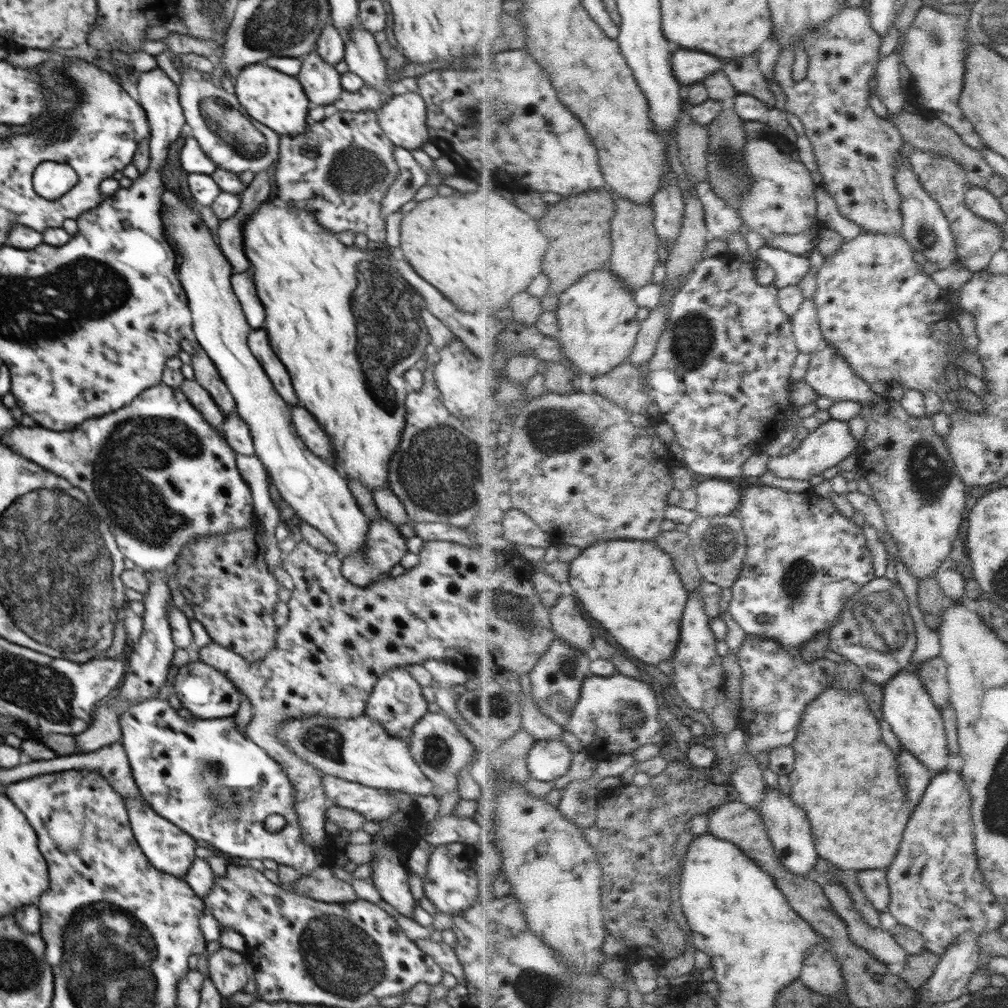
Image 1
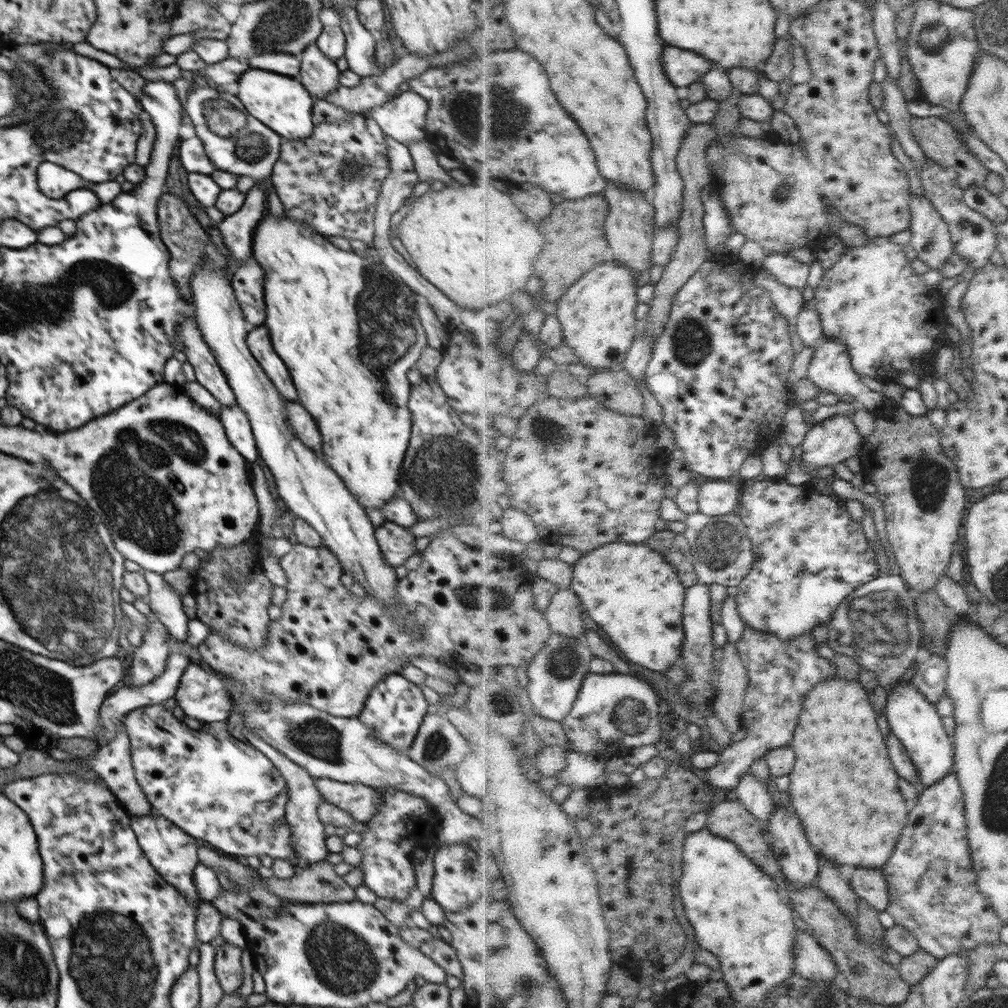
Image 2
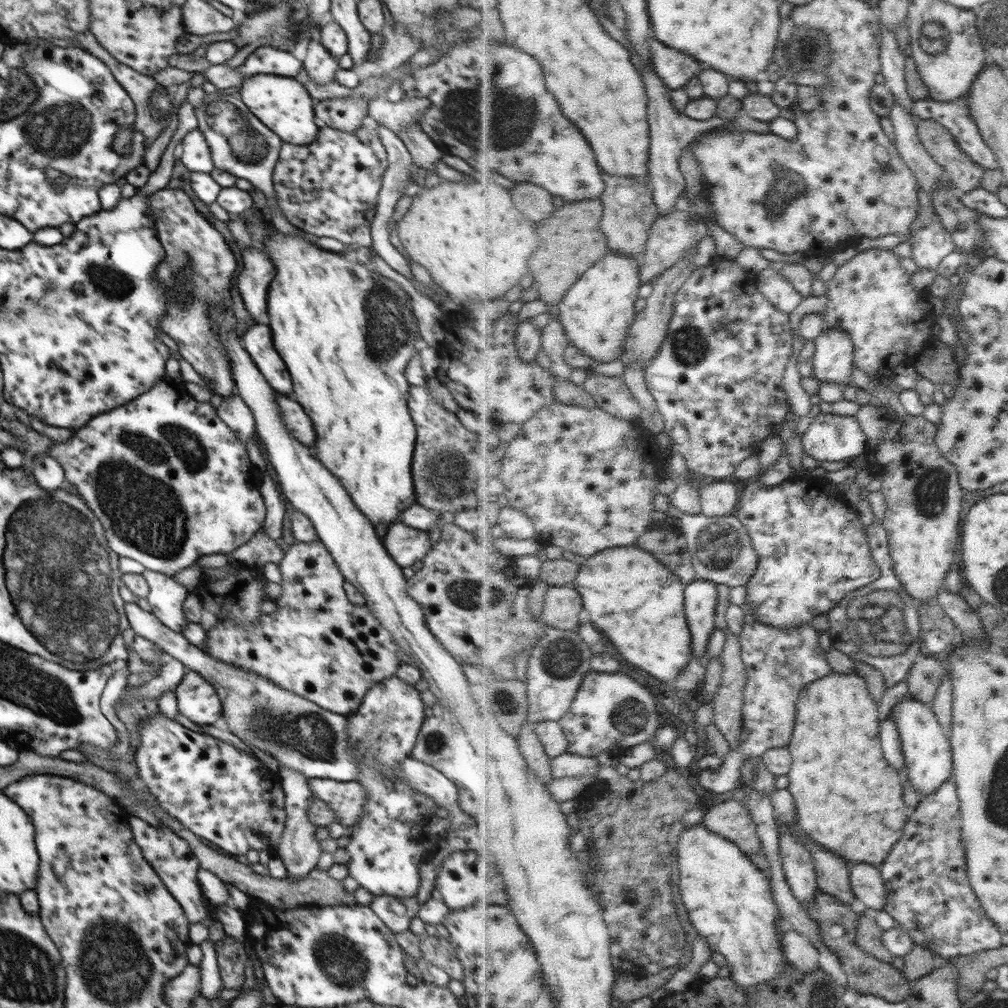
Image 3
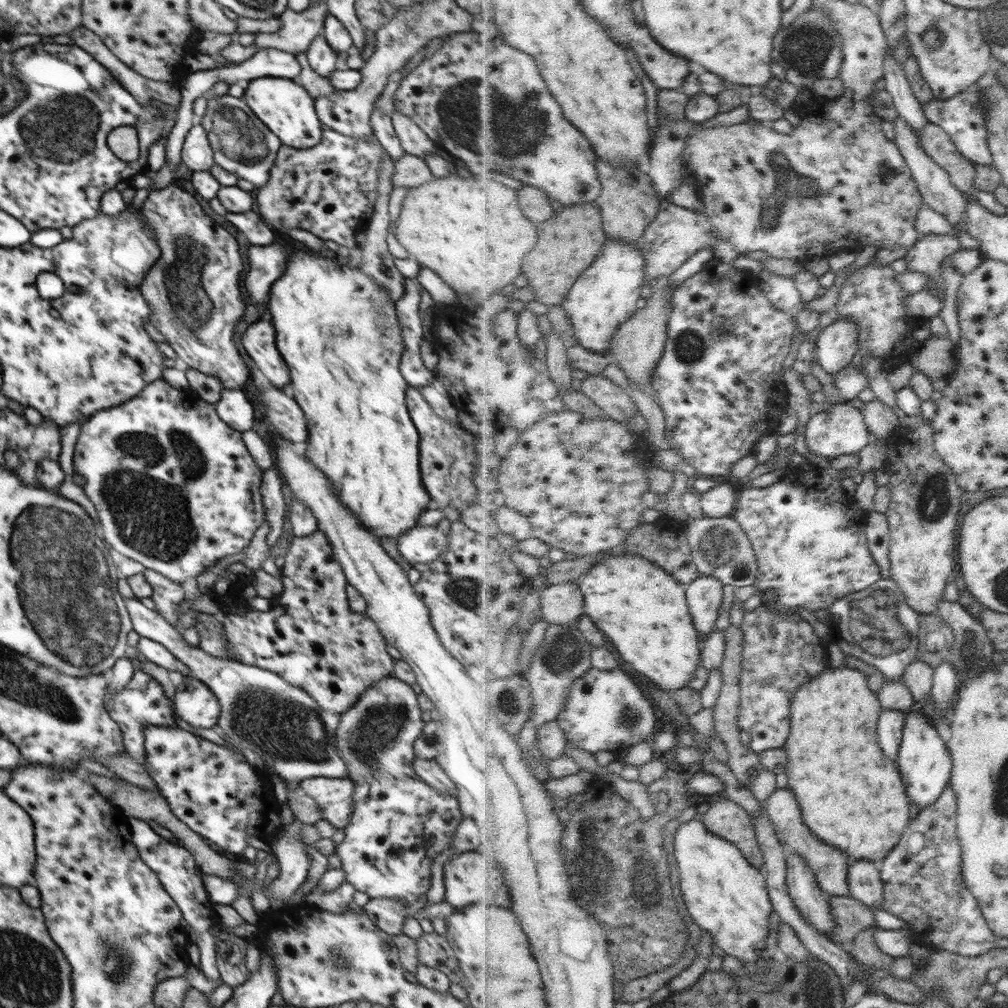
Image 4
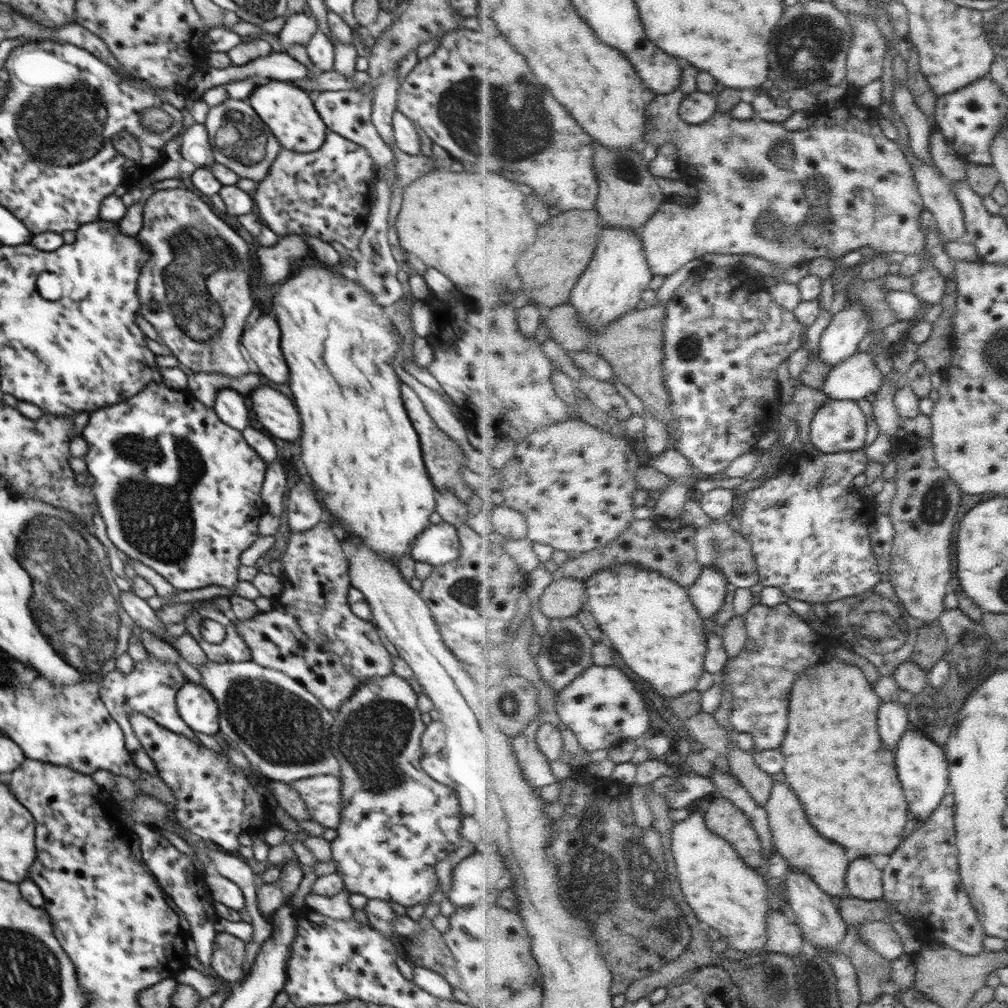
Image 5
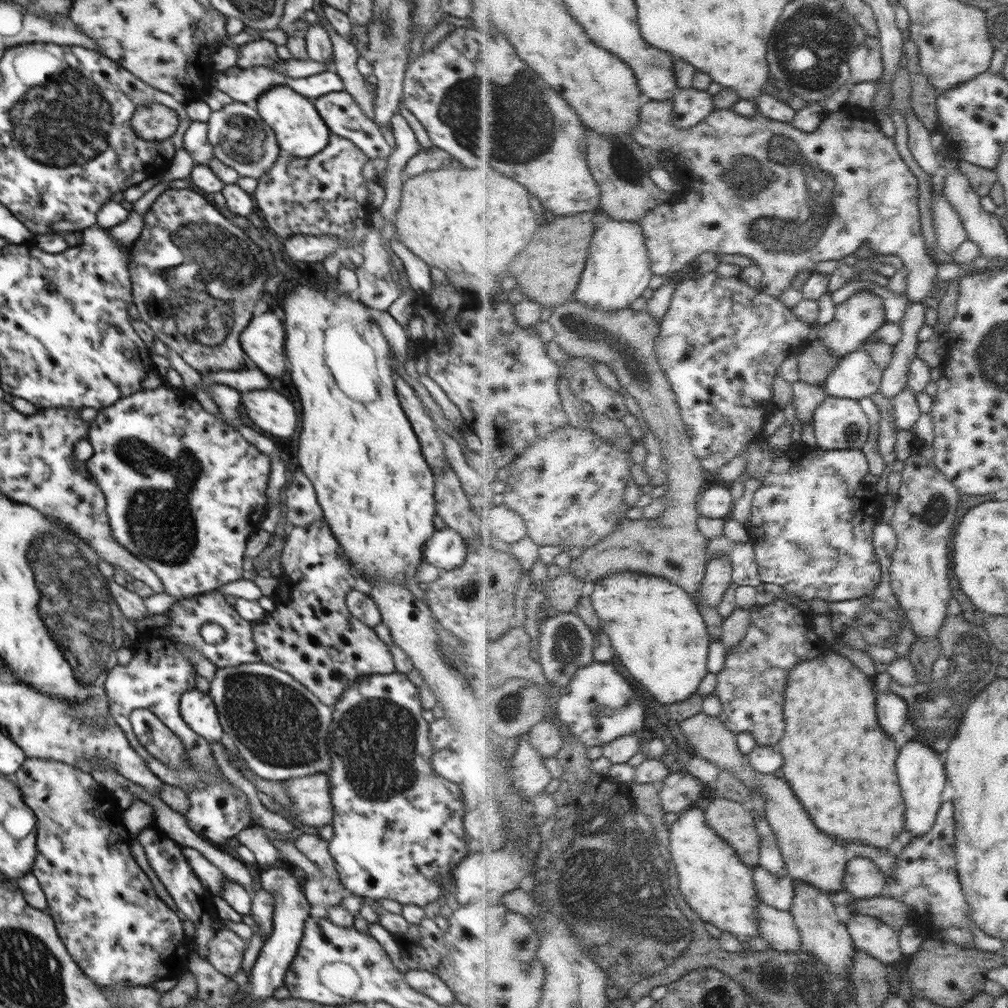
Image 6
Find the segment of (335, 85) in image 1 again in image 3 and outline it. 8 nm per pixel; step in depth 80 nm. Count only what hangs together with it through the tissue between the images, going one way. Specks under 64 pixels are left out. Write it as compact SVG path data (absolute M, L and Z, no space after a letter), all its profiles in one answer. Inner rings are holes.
M310 40L303 68L314 82L328 84L335 80L339 59L332 56L319 40Z

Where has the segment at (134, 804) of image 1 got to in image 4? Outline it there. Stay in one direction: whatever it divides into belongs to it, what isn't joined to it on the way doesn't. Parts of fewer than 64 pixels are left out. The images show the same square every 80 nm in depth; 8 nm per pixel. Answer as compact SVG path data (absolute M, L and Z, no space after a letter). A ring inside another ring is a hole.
M131 817L129 827L132 834L132 843L136 846L140 858L158 876L164 890L181 911L188 927L197 931L197 939L194 942L199 946L200 950L200 966L198 969L208 980L218 984L221 977L217 966L215 936L210 932L210 928L214 924L212 922L212 914L215 911L213 909L214 904L208 898L207 890L202 882L203 873L197 867L194 856L184 849L181 844L172 844L169 840L156 834L144 820Z

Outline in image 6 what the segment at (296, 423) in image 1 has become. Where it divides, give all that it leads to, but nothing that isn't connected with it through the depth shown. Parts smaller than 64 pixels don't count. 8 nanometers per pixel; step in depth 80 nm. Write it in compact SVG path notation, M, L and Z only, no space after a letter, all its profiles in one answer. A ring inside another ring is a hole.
M274 389L252 390L241 393L242 406L246 416L270 435L282 441L290 438L296 430L296 408L288 398L278 394Z

